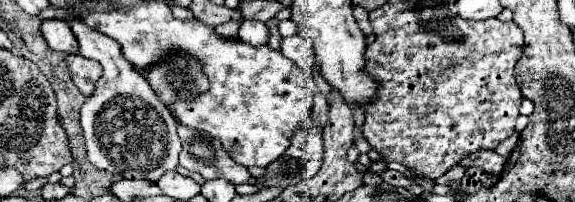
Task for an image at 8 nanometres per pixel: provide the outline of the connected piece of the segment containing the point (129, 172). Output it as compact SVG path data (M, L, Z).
M80 18L72 20L70 28L80 44L80 56L98 60L104 68L102 78L96 82L94 94L86 98L80 110L88 160L98 170L130 180L156 182L164 172L176 170L182 144L176 134L176 122L170 110L156 98L142 74L138 74L138 70L124 58L122 46L114 42L114 38L100 34Z

